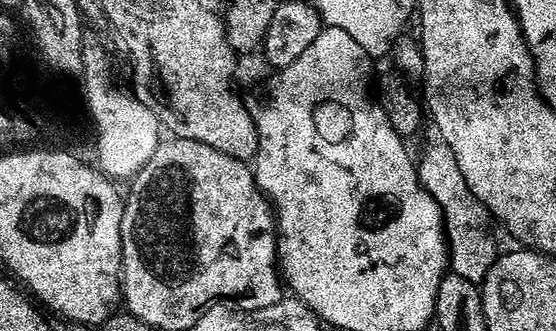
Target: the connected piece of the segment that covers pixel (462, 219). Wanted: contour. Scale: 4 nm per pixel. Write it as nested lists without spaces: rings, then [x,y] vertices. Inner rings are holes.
[[[427,119],[422,126],[422,139],[426,146],[417,161],[417,174],[421,184],[432,196],[434,196],[440,210],[444,214],[445,237],[448,239],[449,248],[449,267],[455,274],[462,276],[474,283],[481,283],[489,272],[489,268],[496,262],[498,249],[496,242],[490,238],[492,230],[492,217],[485,205],[471,192],[469,185],[466,184],[465,176],[454,157],[454,152],[446,140],[442,139],[442,132],[439,131],[438,124],[434,124],[432,119]]]

